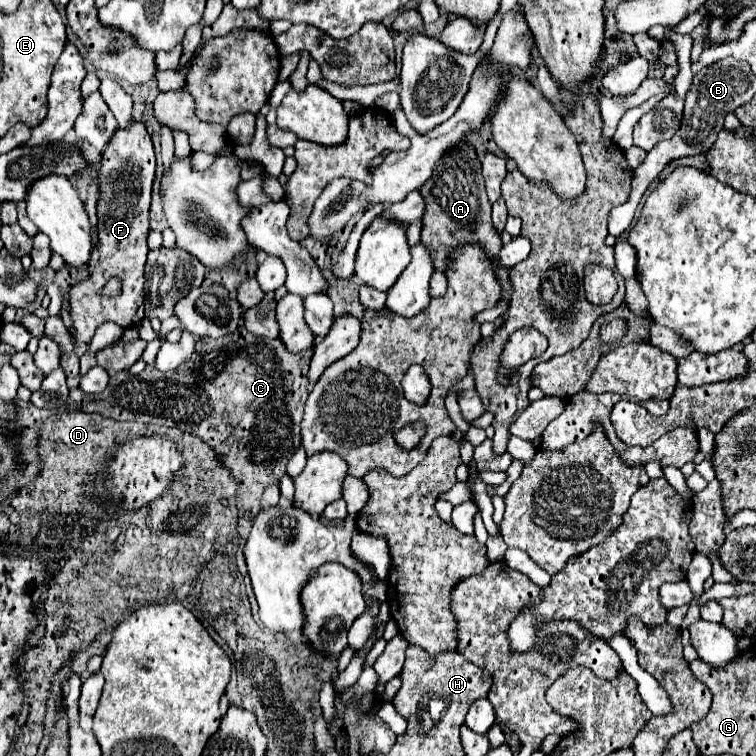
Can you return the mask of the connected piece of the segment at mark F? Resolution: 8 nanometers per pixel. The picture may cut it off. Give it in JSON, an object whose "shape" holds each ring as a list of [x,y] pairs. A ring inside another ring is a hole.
{"shape":[[[130,120],[128,126],[118,128],[106,144],[98,170],[98,250],[100,260],[94,272],[70,286],[70,316],[76,330],[74,342],[86,344],[94,330],[102,322],[116,322],[122,328],[138,326],[144,320],[144,264],[148,256],[148,210],[154,180],[154,148],[146,126],[138,120]],[[110,276],[122,280],[122,294],[116,298],[100,298],[98,290]]]}

